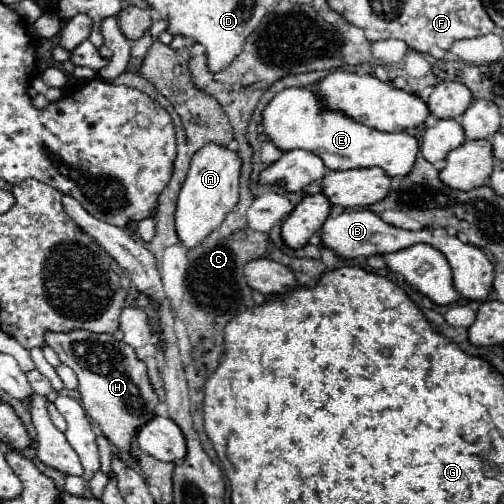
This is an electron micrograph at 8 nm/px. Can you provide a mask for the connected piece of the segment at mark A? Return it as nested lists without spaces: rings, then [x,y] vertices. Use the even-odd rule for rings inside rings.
[[[208,143],[200,151],[196,151],[184,187],[178,195],[178,207],[176,207],[176,231],[186,247],[190,249],[196,247],[206,235],[210,235],[224,221],[224,217],[238,203],[240,167],[242,159],[238,151],[232,151],[226,145]]]

